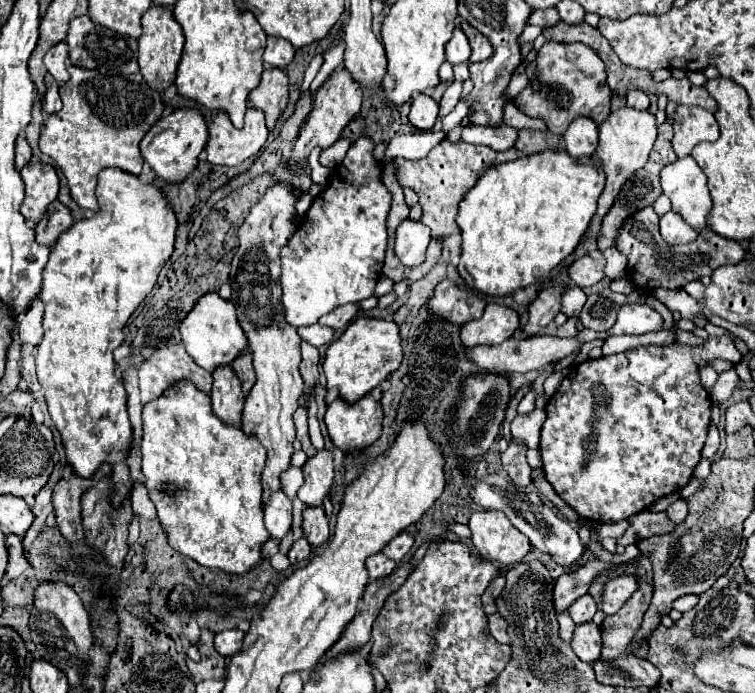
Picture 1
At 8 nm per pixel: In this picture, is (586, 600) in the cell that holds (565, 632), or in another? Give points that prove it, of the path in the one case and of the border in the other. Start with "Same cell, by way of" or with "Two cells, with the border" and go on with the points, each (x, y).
Two cells, with the border (568, 610), (570, 617), (572, 617), (572, 621), (574, 621), (574, 623), (577, 626)

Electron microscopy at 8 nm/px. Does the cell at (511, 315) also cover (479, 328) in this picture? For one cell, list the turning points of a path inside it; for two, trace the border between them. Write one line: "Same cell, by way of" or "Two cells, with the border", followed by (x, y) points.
Same cell, by way of (493, 312)

